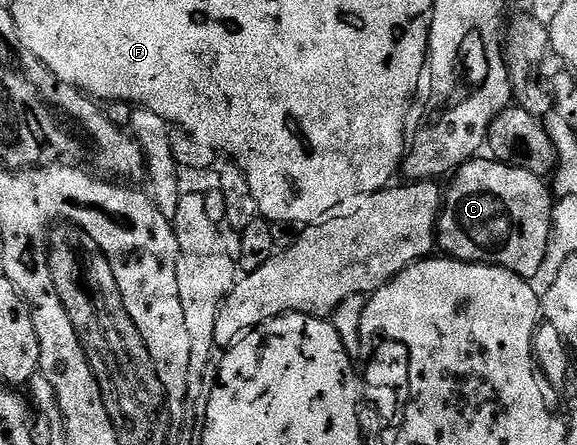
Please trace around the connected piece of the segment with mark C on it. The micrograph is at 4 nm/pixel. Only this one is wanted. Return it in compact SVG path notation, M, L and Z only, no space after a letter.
M482 156L474 157L472 160L463 163L462 166L458 166L452 177L448 179L448 181L450 180L449 187L444 187L444 253L448 255L448 257L456 258L459 262L479 262L486 266L502 266L511 272L515 272L519 276L533 274L533 271L537 270L538 264L544 265L551 253L551 239L553 237L553 223L555 221L555 215L553 215L553 202L555 203L554 195L551 193L550 187L547 185L544 177L533 175L531 172L524 171L523 168L498 162L489 156L485 156L485 158L481 157Z

